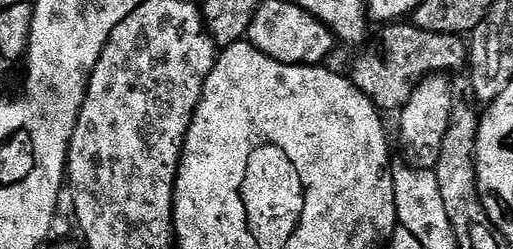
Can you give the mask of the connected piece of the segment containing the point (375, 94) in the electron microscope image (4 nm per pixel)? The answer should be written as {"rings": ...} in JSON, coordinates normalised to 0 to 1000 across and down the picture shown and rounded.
{"rings":[[[766,88],[749,112],[752,116],[741,137],[731,205],[719,221],[700,221],[690,241],[680,301],[682,329],[725,406],[729,430],[747,442],[762,430],[774,382],[795,365],[797,321],[809,329],[838,297],[891,281],[910,233],[910,201],[901,165],[904,157],[889,133],[828,124],[801,88]]]}

